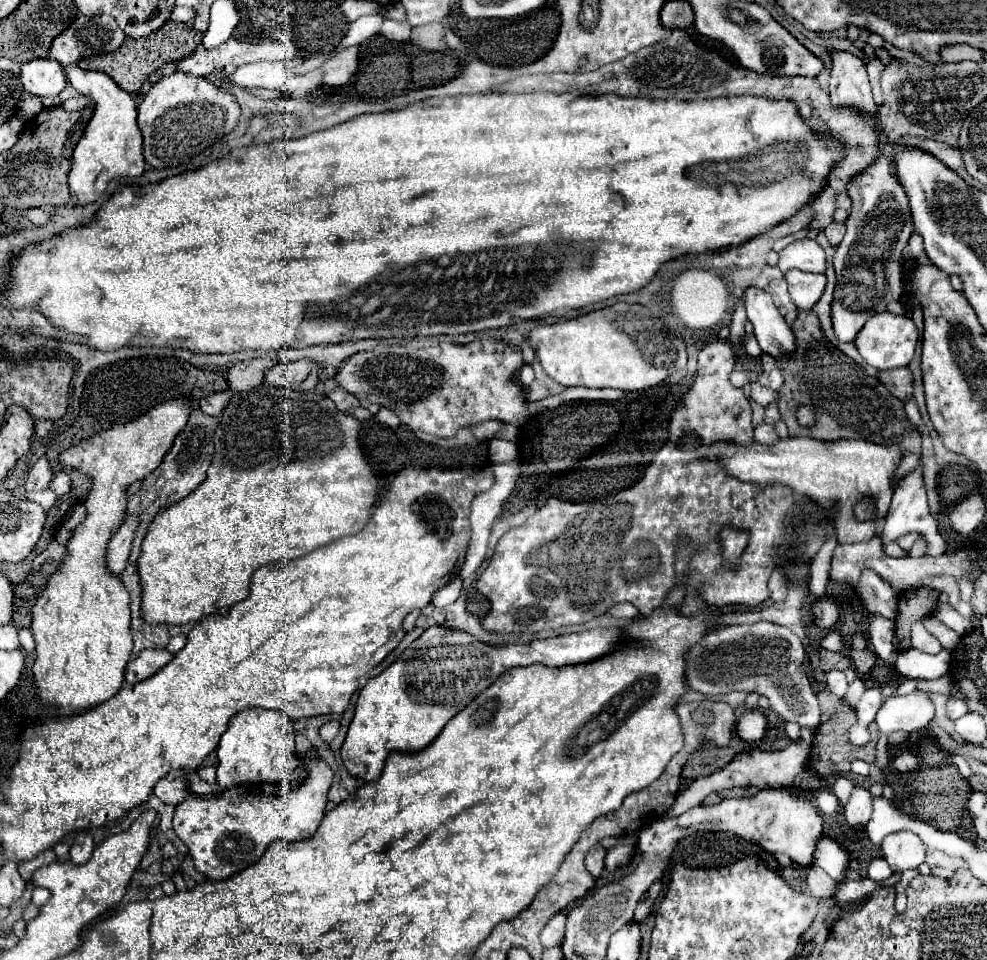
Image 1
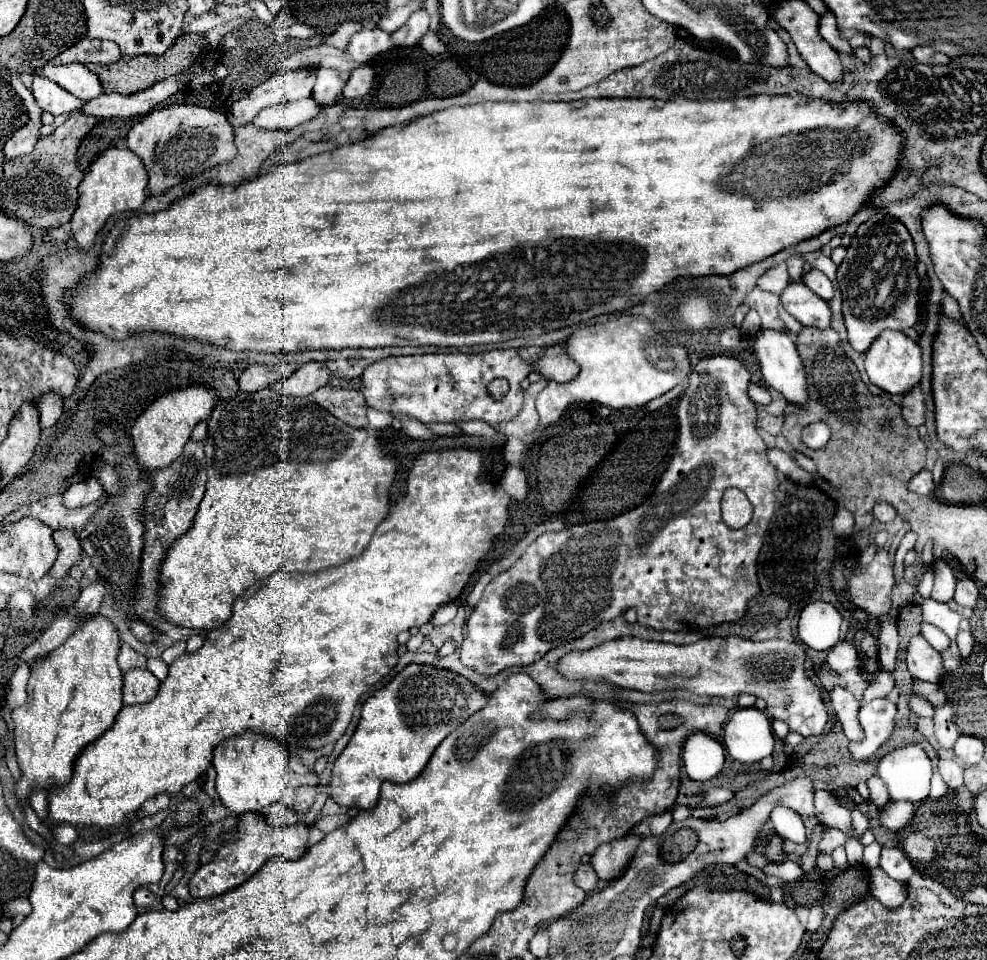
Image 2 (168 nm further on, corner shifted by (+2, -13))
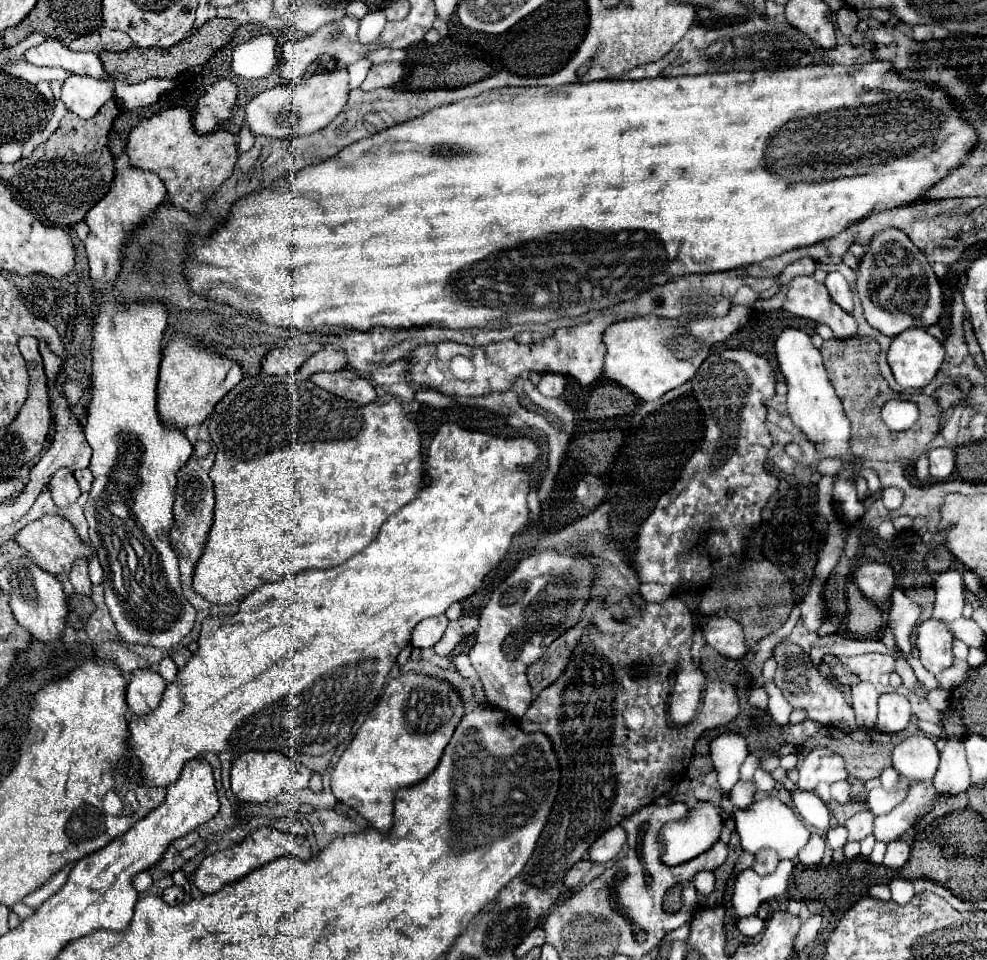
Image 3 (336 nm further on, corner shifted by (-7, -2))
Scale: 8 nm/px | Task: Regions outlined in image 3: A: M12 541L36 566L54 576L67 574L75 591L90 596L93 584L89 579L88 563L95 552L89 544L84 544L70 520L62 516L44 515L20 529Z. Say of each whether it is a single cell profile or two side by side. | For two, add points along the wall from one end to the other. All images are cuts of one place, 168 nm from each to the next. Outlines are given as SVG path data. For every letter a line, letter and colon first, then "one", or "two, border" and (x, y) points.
A: two, border (88, 558), (78, 558), (71, 565), (67, 574)

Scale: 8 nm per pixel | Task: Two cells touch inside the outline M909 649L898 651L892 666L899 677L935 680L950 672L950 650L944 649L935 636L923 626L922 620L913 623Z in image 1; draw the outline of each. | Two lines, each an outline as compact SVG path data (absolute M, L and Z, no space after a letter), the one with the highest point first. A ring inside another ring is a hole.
M922 620L913 623L910 634L910 643L915 649L919 649L925 653L936 654L943 650L941 643L935 636L923 626Z
M914 647L898 651L892 666L899 677L919 680L935 680L950 672L950 650L929 654Z

